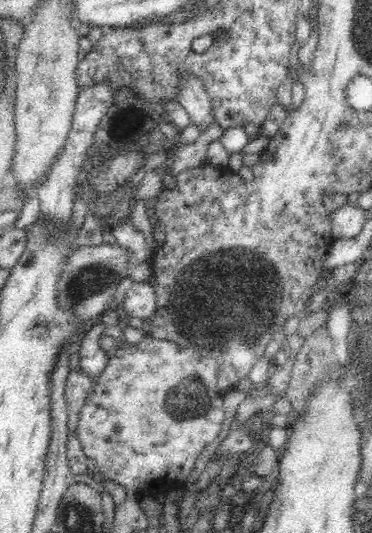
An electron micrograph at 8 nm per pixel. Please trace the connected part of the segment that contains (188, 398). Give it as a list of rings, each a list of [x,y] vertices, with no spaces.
[[[146,335],[138,345],[131,345],[127,342],[116,351],[116,355],[107,361],[106,368],[97,378],[92,379],[91,391],[88,393],[84,406],[81,407],[80,419],[78,421],[77,438],[82,450],[88,459],[91,459],[96,466],[96,471],[100,473],[104,480],[110,480],[118,485],[124,485],[130,495],[140,495],[145,487],[158,487],[158,483],[172,481],[182,483],[195,467],[196,459],[207,445],[214,441],[220,433],[222,421],[224,421],[224,396],[218,395],[218,363],[212,357],[197,353],[181,344],[160,340]]]

